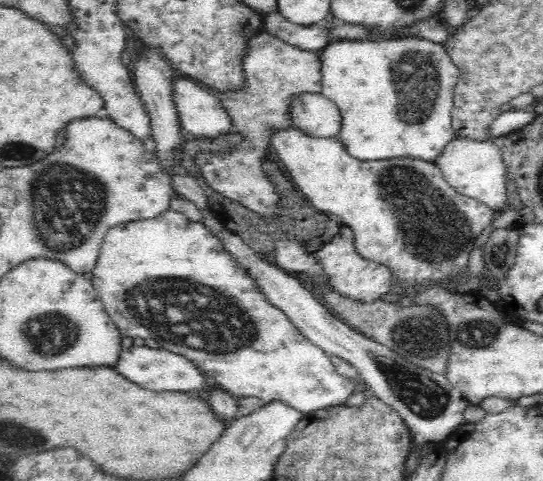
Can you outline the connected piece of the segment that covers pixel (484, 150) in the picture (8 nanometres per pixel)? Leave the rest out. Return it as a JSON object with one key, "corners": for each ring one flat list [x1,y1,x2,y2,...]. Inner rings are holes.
{"corners":[[456,137,437,157,435,164,442,171,447,184,460,195,481,201,495,211,507,204,507,170,503,152,492,141]]}

